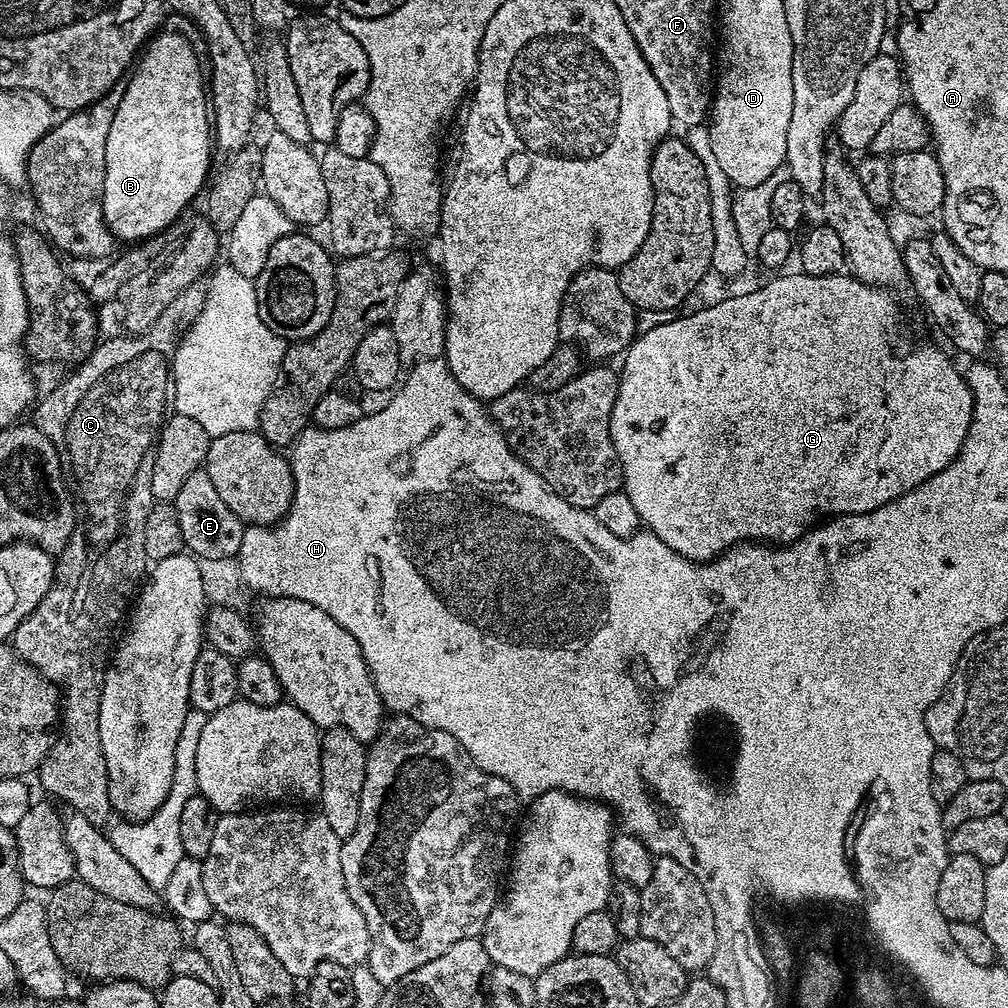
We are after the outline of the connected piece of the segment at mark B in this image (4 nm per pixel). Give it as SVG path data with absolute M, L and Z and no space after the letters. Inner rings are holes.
M163 32L153 35L143 49L128 80L126 94L122 94L122 102L118 102L114 110L110 134L106 134L102 210L108 230L117 241L143 242L175 225L185 215L184 207L199 194L200 187L202 192L210 176L208 155L214 152L214 144L210 139L210 100L206 95L206 76L200 73L202 60L196 57L186 37L176 32Z

